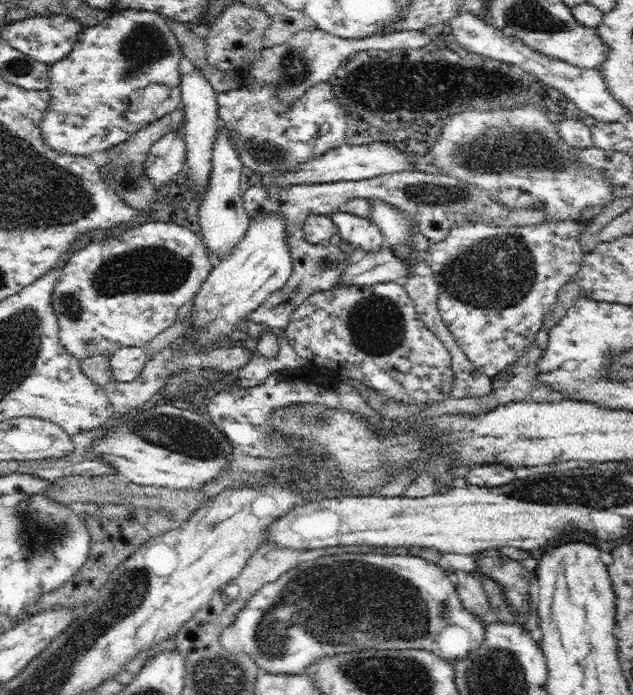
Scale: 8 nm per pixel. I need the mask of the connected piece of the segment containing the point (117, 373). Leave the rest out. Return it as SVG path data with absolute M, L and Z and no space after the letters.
M135 346L119 348L110 358L113 378L118 382L134 380L147 363L144 349Z

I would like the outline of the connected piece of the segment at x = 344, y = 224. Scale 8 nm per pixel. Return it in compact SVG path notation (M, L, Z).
M336 210L330 216L342 240L355 246L355 250L374 253L382 247L381 231L370 218L362 218L340 210Z

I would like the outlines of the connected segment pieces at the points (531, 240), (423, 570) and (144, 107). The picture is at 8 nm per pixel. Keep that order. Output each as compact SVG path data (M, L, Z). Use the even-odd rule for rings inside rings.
M572 220L517 227L468 221L452 227L444 240L430 244L423 258L433 270L438 285L439 313L458 346L480 374L489 377L500 374L534 344L537 332L544 327L544 317L556 302L560 287L574 281L581 267L585 253L580 249L578 235L586 228L587 224Z
M340 554L338 558L334 556L324 556L320 566L320 560L314 562L314 566L300 564L292 568L290 572L281 575L280 579L274 582L266 583L265 586L255 593L255 596L249 598L247 603L236 612L232 624L221 631L219 638L220 644L228 651L236 654L247 654L256 664L257 668L264 668L268 673L293 675L303 671L308 671L316 660L340 654L340 652L352 652L362 649L384 649L384 650L406 650L406 649L424 649L436 653L440 658L456 664L458 660L468 656L469 652L476 650L485 637L485 622L476 617L474 613L462 607L462 599L458 597L457 588L452 580L446 576L446 572L438 566L432 564L420 556L394 556L394 554Z
M111 10L98 25L84 27L72 52L48 68L51 102L40 125L45 144L55 152L89 156L126 142L144 125L182 107L180 44L158 12ZM148 88L168 88L164 100L144 96Z

